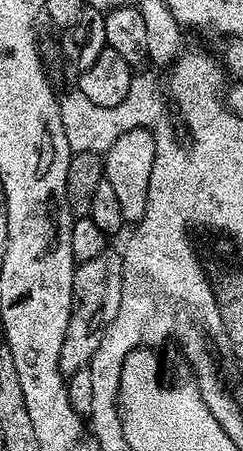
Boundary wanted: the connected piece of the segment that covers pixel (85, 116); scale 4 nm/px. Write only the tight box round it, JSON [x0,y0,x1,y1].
[63,75,164,154]

